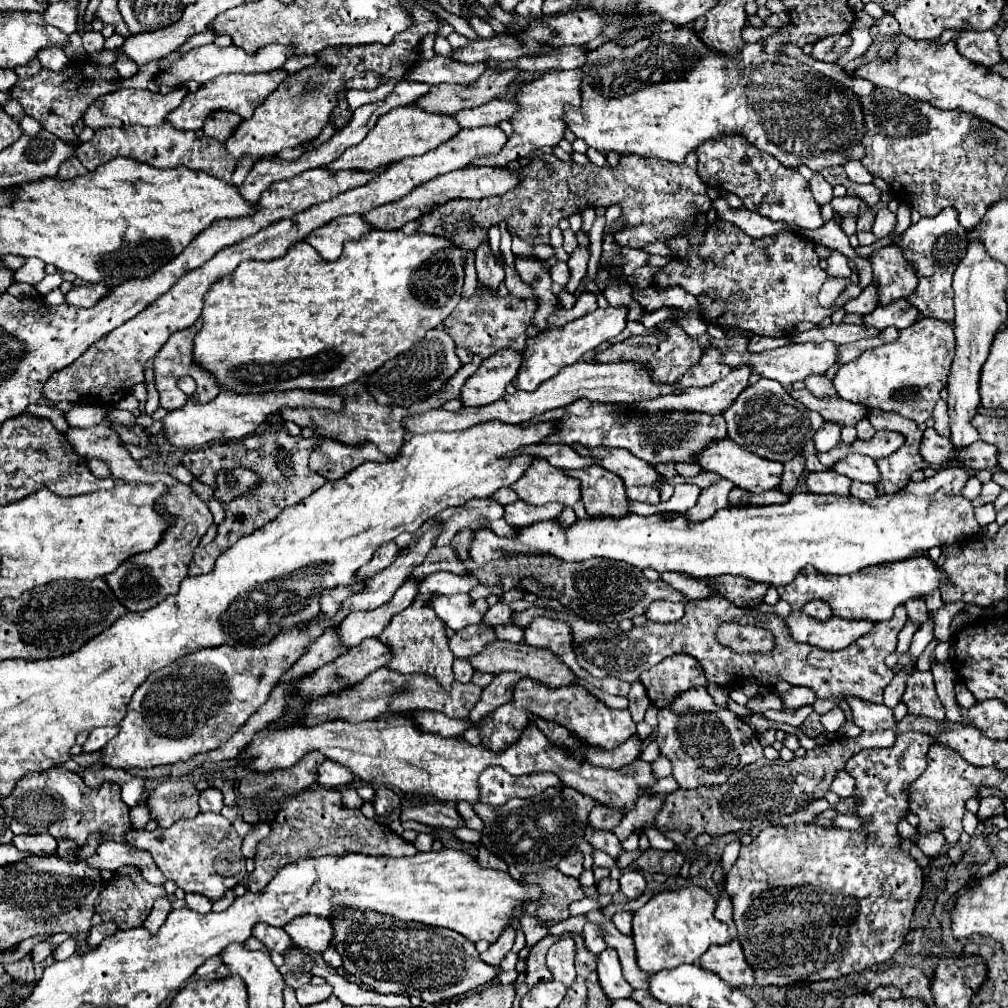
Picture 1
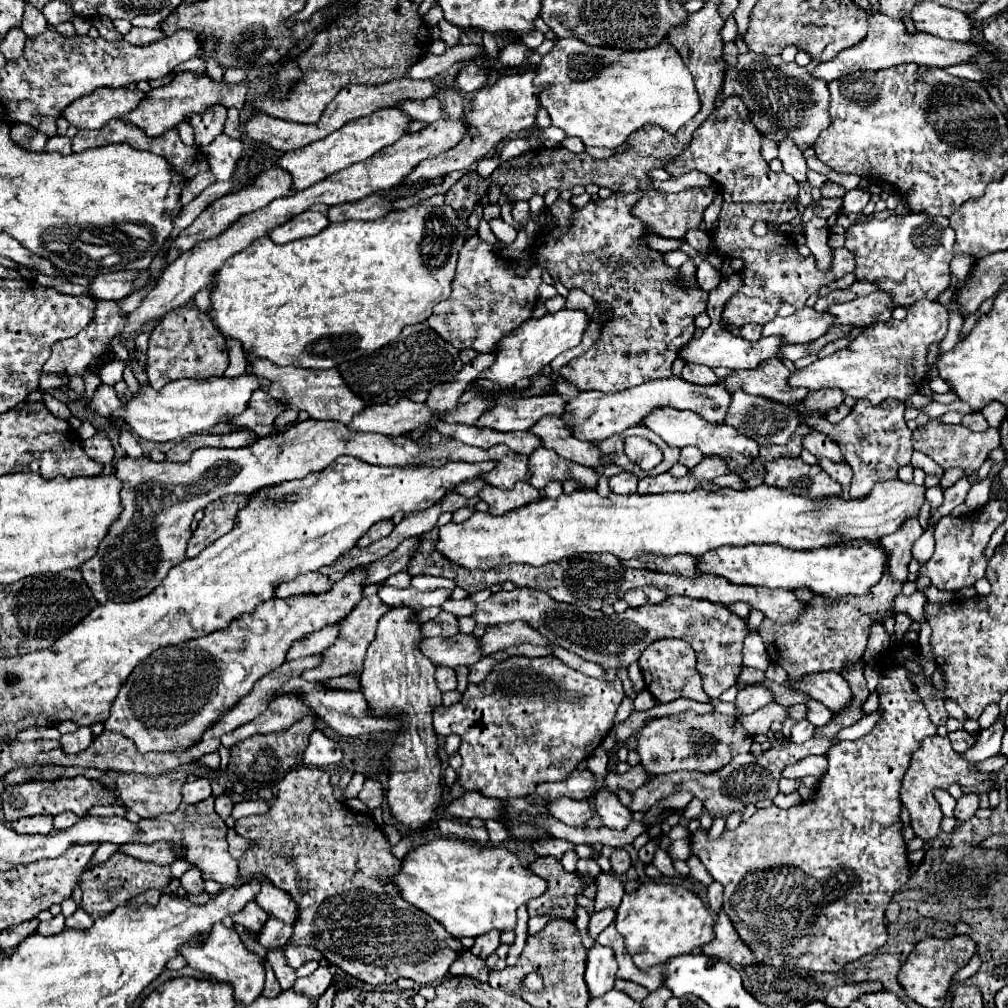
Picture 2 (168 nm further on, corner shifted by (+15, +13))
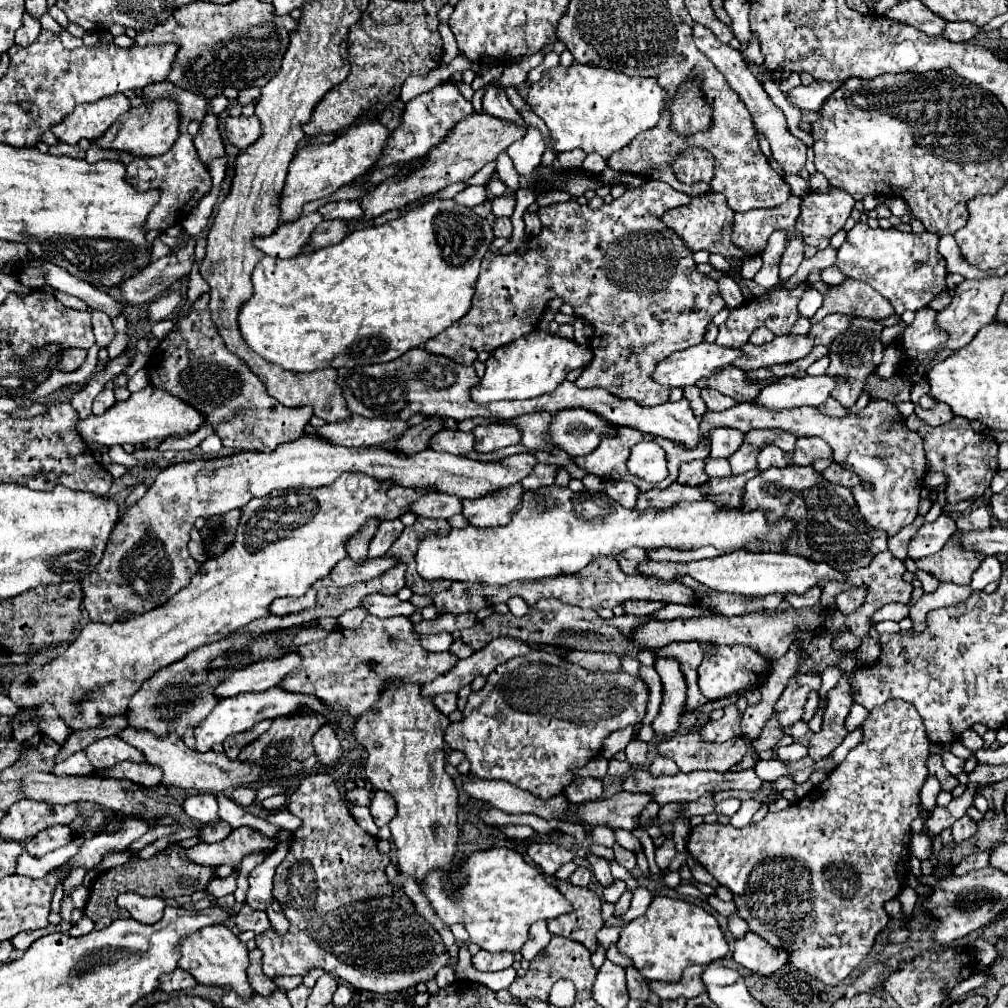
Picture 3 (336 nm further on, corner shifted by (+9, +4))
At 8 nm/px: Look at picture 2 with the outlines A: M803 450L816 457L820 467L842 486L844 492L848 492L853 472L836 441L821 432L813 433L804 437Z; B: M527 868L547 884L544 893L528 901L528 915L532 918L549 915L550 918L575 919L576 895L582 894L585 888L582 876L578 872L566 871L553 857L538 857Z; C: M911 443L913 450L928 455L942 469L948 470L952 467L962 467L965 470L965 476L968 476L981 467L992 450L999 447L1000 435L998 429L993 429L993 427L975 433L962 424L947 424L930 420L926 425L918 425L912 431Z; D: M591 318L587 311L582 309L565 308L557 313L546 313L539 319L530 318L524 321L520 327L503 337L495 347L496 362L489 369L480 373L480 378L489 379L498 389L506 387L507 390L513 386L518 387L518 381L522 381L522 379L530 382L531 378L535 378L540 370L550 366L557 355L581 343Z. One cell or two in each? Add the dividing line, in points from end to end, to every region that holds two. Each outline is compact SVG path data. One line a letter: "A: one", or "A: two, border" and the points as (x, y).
A: two, border (819, 460), (828, 459), (833, 462), (845, 462)
B: one
C: one
D: one

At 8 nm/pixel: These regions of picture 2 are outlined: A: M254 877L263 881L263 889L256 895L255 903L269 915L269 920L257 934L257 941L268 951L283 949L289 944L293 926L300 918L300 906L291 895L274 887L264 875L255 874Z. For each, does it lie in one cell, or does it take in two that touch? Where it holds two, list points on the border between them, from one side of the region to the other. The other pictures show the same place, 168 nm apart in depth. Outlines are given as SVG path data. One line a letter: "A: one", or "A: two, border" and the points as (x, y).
A: two, border (269, 916), (274, 916), (285, 924), (292, 926)

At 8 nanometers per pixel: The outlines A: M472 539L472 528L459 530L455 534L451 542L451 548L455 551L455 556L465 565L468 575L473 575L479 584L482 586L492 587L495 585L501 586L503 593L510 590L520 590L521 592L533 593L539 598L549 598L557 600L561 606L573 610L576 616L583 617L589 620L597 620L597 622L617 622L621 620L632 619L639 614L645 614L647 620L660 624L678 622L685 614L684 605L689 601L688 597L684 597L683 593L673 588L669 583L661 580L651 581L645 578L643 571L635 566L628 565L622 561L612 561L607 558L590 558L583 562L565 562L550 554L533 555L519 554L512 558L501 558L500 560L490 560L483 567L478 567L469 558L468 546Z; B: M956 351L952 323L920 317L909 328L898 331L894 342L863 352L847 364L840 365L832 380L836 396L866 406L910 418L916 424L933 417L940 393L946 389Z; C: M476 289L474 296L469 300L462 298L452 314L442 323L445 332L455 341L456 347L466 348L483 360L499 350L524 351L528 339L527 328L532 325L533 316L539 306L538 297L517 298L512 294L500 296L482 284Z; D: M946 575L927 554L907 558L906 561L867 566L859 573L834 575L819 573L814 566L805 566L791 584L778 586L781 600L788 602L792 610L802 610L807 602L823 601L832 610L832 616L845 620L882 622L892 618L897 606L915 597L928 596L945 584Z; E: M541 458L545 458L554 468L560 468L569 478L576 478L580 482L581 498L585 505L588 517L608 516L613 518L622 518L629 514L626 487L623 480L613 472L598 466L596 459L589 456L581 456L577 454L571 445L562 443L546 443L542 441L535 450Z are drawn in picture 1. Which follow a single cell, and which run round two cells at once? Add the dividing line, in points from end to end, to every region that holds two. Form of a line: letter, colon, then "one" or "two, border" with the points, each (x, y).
A: two, border (683, 605), (680, 602), (658, 599), (653, 601), (644, 613)
B: one
C: one
D: one
E: two, border (596, 463), (579, 468), (563, 470)

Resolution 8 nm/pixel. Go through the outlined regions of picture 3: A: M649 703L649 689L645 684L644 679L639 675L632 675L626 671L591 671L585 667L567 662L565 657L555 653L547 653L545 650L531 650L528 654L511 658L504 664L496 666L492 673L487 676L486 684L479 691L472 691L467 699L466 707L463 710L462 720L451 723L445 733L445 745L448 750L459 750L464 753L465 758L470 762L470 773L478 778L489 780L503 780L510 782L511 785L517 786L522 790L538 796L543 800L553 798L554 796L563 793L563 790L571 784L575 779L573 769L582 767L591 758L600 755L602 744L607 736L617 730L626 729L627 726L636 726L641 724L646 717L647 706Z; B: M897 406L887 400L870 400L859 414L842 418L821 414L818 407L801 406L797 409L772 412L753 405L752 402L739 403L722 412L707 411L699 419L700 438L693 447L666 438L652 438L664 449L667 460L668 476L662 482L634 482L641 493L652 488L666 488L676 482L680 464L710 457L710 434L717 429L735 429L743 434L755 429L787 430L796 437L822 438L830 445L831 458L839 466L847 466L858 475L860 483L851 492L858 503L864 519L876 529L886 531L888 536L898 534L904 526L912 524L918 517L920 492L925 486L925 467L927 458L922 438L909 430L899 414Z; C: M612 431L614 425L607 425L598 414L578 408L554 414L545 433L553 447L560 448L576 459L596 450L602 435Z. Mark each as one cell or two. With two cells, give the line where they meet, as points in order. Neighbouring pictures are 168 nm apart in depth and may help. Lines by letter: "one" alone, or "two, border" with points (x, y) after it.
A: one
B: one
C: one

